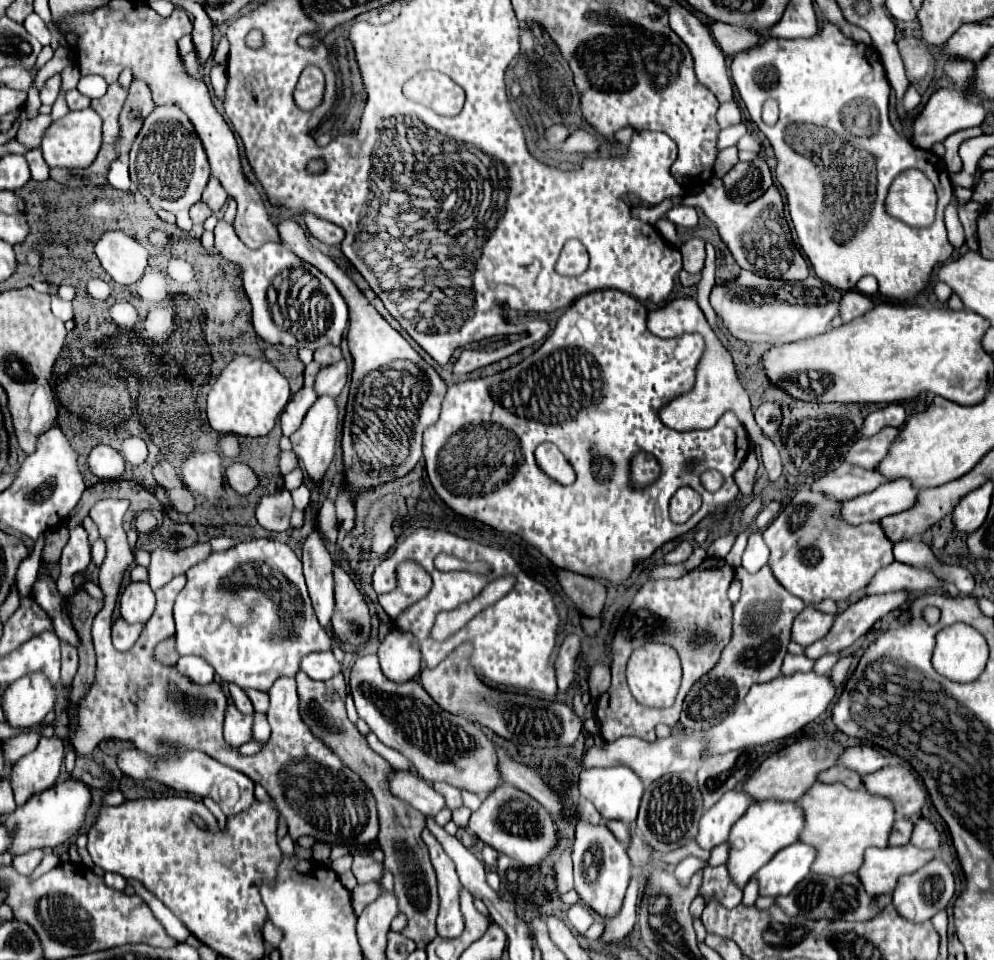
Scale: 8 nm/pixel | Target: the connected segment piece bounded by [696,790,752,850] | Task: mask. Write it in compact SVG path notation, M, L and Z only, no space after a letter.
M730 790L726 792L720 802L714 804L714 808L706 810L700 818L698 826L698 846L704 850L712 850L714 846L720 846L728 840L730 828L734 822L748 810L752 804L752 798L744 790Z

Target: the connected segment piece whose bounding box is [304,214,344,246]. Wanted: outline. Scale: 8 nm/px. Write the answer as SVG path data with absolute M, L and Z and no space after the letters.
M304 214L304 222L306 222L308 232L316 240L320 240L324 244L330 244L332 246L332 244L340 244L344 240L344 230L340 226L336 226L336 224L330 224L326 220L320 220L320 218L312 216L312 214Z

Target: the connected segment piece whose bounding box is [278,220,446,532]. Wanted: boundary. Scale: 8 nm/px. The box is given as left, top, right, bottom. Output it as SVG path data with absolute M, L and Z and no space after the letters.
M294 220L278 224L280 240L298 258L316 266L326 274L350 310L348 348L354 360L350 396L342 426L342 462L344 462L344 488L336 498L338 522L350 532L356 520L356 496L364 490L404 478L422 458L422 432L440 416L440 404L446 394L446 384L430 368L412 346L398 334L366 300L360 288L334 264L332 258L312 248L304 230Z

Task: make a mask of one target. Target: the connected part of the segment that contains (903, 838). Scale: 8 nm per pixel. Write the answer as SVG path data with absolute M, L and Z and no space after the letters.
M898 818L894 822L894 830L890 832L890 842L888 846L902 846L902 844L908 844L910 840L910 834L912 834L912 822L906 820L906 818Z

